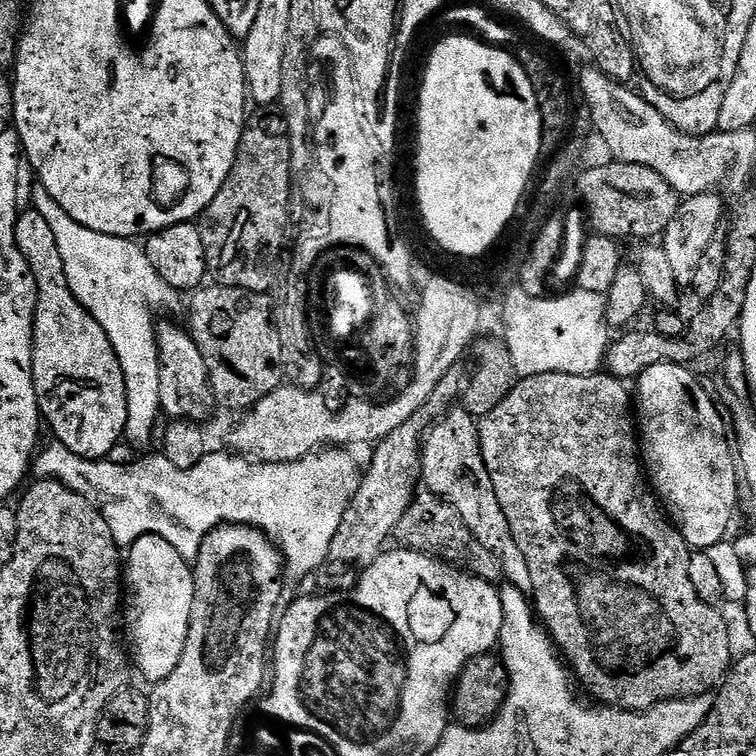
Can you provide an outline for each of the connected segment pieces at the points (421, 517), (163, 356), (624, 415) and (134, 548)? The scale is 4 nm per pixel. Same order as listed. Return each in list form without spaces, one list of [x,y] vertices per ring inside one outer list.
[[[421,491],[413,499],[406,514],[402,514],[402,522],[398,522],[394,540],[399,547],[406,548],[409,552],[423,552],[426,556],[443,560],[445,564],[459,566],[469,573],[478,574],[479,579],[486,580],[493,586],[504,580],[502,562],[498,562],[498,558],[494,558],[494,554],[486,550],[486,546],[478,543],[474,534],[470,534],[466,522],[462,522],[462,514],[458,514],[454,506],[450,506],[433,492]]]
[[[161,323],[156,330],[156,345],[160,359],[161,413],[172,420],[205,422],[204,420],[210,419],[212,411],[217,411],[218,405],[210,374],[206,370],[206,358],[202,358],[202,350],[198,350],[195,336],[187,327]]]
[[[551,372],[526,376],[517,379],[514,390],[510,390],[508,397],[498,406],[494,406],[490,414],[482,417],[478,427],[482,458],[486,462],[486,470],[490,470],[490,482],[494,482],[498,506],[502,506],[502,514],[506,514],[506,522],[510,522],[514,542],[518,542],[518,550],[522,550],[522,555],[526,557],[526,566],[530,566],[530,596],[543,627],[552,637],[563,659],[570,665],[575,679],[580,679],[600,699],[597,701],[601,705],[620,708],[623,712],[645,712],[647,708],[667,700],[706,696],[719,689],[734,663],[734,655],[732,656],[732,636],[728,633],[728,624],[724,621],[723,614],[719,612],[721,609],[708,605],[695,593],[689,573],[693,553],[676,529],[676,525],[666,515],[665,509],[658,503],[646,479],[642,456],[638,451],[638,424],[634,419],[634,400],[633,397],[632,400],[628,397],[624,388],[627,388],[625,381],[607,374],[583,376]]]
[[[143,536],[138,538],[126,552],[126,592],[127,595],[128,592],[132,595],[129,600],[128,597],[126,600],[126,640],[130,645],[130,656],[134,661],[135,667],[146,679],[152,680],[151,682],[159,682],[170,678],[170,674],[174,674],[174,666],[178,666],[178,662],[186,650],[186,638],[190,634],[190,618],[194,610],[194,594],[196,593],[196,578],[193,565],[189,561],[184,560],[182,554],[178,554],[178,550],[174,550],[174,546],[170,546],[170,542],[166,542],[166,538],[161,536]]]

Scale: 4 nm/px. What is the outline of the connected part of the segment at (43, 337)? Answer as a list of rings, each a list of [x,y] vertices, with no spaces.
[[[34,210],[27,211],[21,211],[16,217],[16,245],[18,250],[22,250],[30,270],[34,274],[34,282],[36,283],[36,317],[32,323],[32,377],[36,387],[36,396],[40,399],[40,414],[43,423],[47,427],[48,424],[52,427],[52,432],[56,435],[53,436],[55,443],[66,446],[66,450],[70,450],[87,460],[103,460],[113,455],[112,451],[115,450],[116,443],[125,439],[127,430],[127,392],[122,366],[118,362],[118,354],[114,354],[106,330],[102,330],[102,326],[98,326],[94,317],[80,305],[78,298],[74,298],[74,294],[70,290],[70,282],[66,282],[66,266],[62,262],[62,254],[58,254],[58,241],[54,239],[54,230],[50,230],[50,222],[46,222],[46,218],[42,218],[42,214],[38,214]]]

